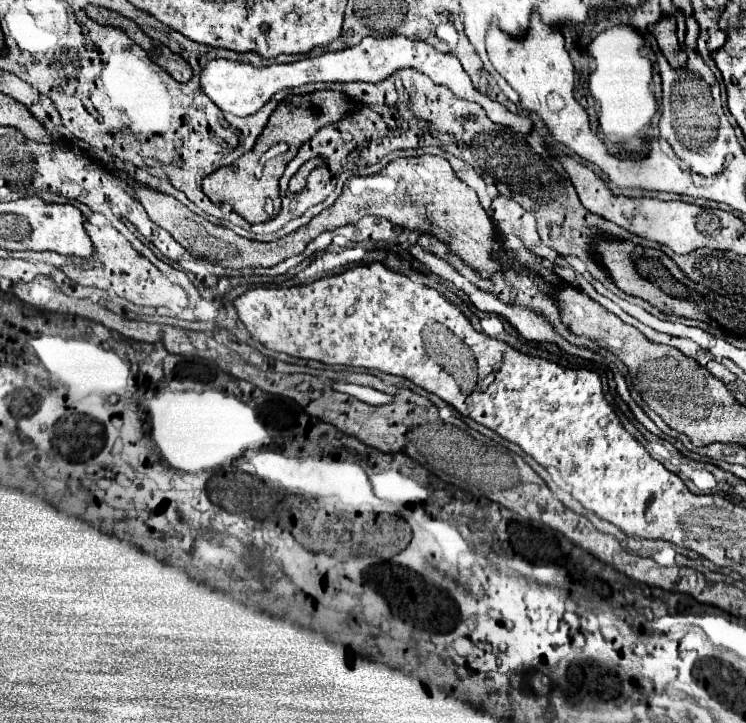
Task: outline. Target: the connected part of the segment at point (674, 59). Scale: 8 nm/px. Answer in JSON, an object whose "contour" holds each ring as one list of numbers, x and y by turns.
{"contour":[[662,17,656,25,650,25,650,33,658,41,658,47,660,47,662,55,668,59,668,63,674,69,686,65,686,53,678,45,676,21,672,17]]}

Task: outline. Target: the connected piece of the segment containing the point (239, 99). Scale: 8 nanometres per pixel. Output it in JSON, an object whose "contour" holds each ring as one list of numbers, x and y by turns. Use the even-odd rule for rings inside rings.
{"contour":[[402,35,388,37,388,39,366,37,354,47,348,47,348,49,342,49,342,51,336,51,336,53,326,53,326,55,312,57,312,59,302,59,302,61,296,61,296,63,286,63,286,65,254,67,252,63,240,63,240,61,230,61,230,59,214,59,204,67,204,71,200,75,200,85,202,85,202,91,222,111,238,115,238,117,246,117,246,115,256,113,280,89,294,89,294,87,314,83,314,81,378,83,378,81,390,77,392,73,396,73,400,69,416,69,416,71,428,75,436,85,448,87,458,99,468,99,468,101,480,103,494,123,500,123,500,125,510,127,510,129,520,131,520,133,528,133,532,129,532,121,528,117,514,115,504,105,488,99,482,93,478,93,472,87,470,77,466,75,466,71,462,69,460,61,456,57,444,55,424,41,410,41]]}

